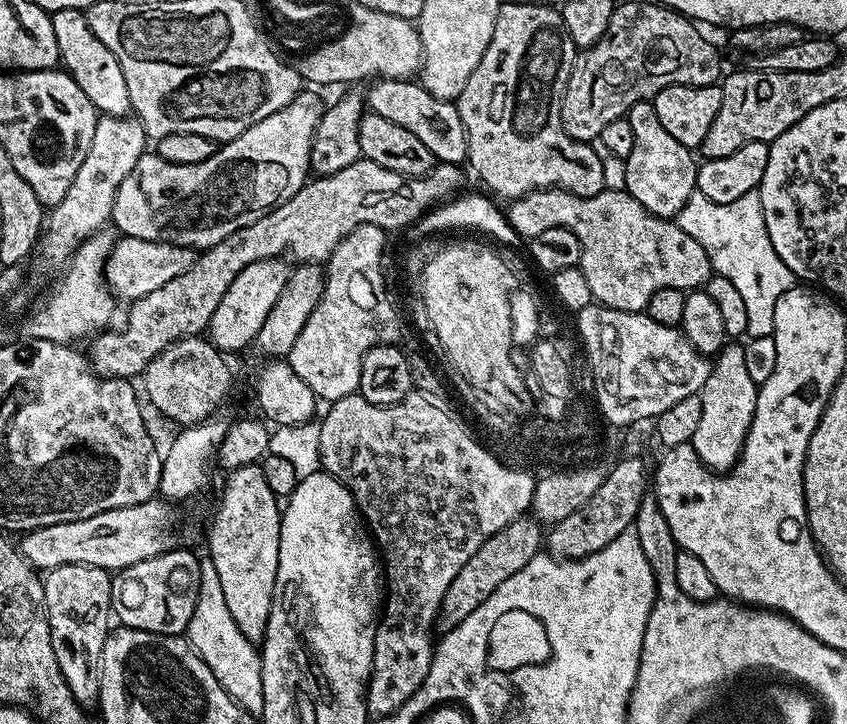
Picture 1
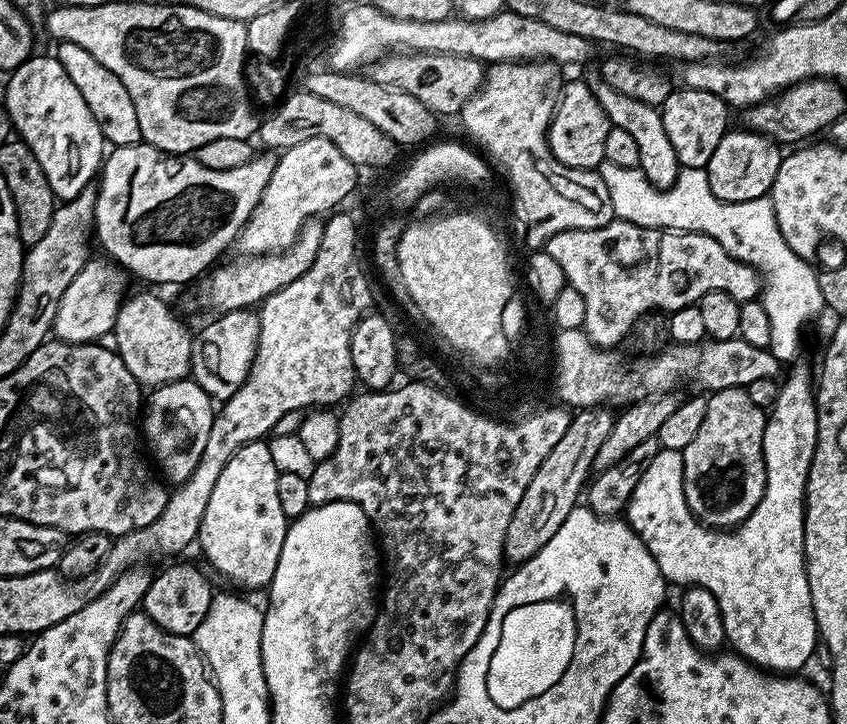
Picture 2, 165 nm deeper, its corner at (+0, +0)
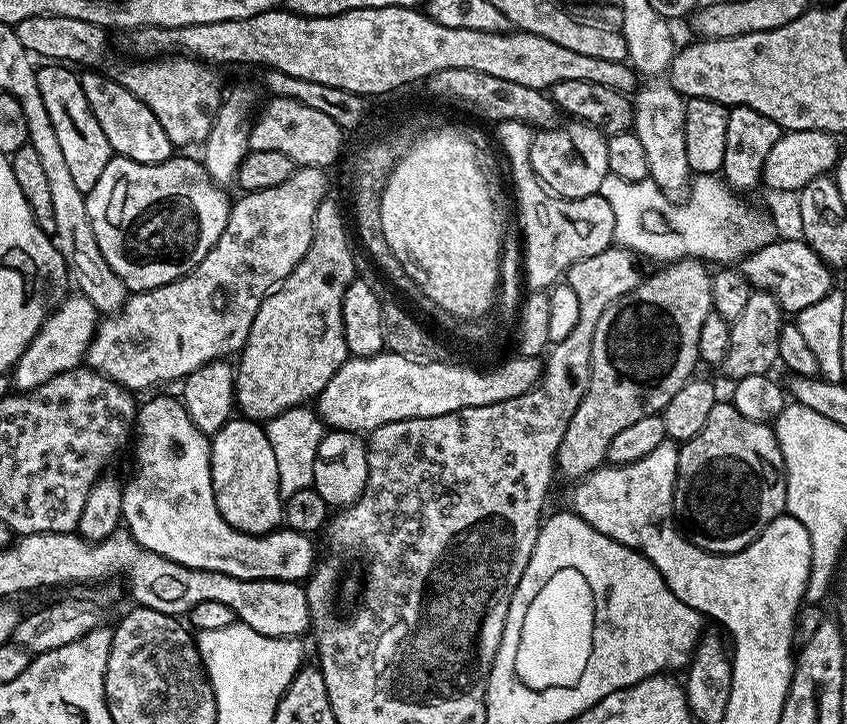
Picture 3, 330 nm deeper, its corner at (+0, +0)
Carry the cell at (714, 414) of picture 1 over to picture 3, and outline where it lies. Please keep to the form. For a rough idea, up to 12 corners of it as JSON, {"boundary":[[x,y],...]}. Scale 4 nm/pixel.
{"boundary":[[718,402],[679,445],[683,535],[737,552],[784,511],[771,423]]}

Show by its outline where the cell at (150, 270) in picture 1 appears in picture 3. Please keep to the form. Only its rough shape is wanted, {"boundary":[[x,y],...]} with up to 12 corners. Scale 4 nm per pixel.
{"boundary":[[79,292],[44,321],[12,371],[29,392],[79,367],[100,313]]}

